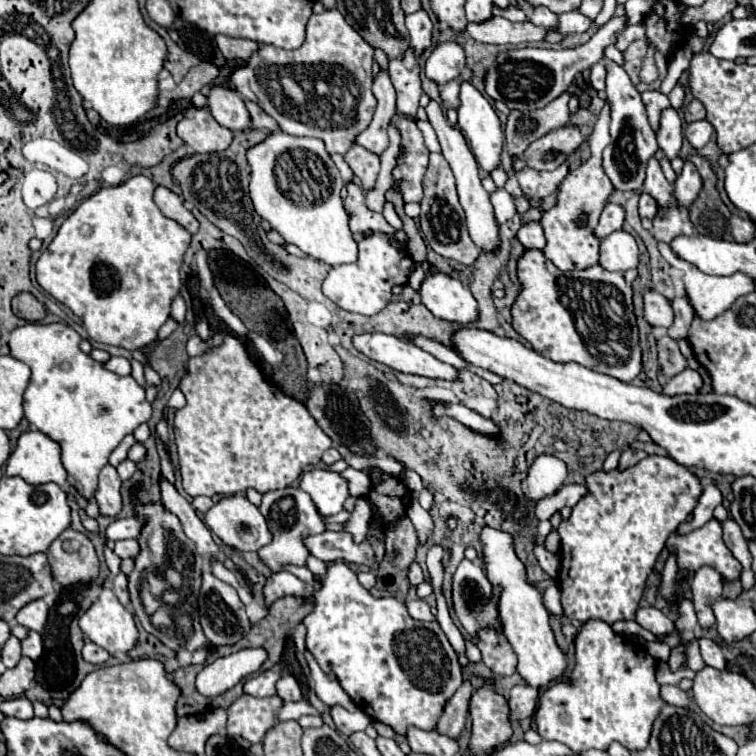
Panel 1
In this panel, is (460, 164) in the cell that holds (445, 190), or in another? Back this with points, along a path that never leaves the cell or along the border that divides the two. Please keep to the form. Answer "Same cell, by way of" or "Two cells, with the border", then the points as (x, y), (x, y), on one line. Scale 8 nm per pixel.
Two cells, with the border (440, 153), (443, 154), (453, 171), (459, 202), (465, 211), (469, 236), (471, 236), (471, 240), (481, 250)

